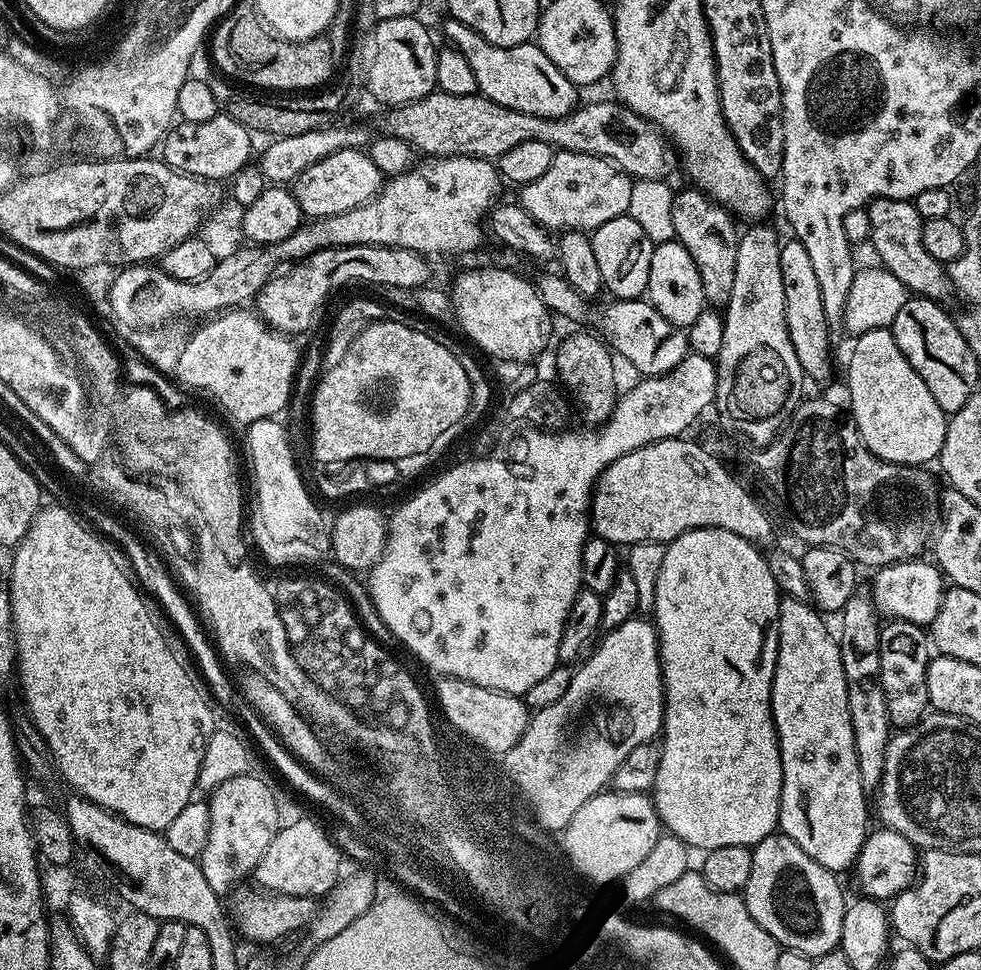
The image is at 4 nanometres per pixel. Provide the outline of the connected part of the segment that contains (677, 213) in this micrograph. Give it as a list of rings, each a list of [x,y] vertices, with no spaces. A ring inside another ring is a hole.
[[[695,186],[679,189],[673,198],[673,220],[675,239],[680,241],[686,250],[690,250],[690,258],[698,266],[698,274],[702,278],[705,301],[712,306],[727,305],[734,290],[736,263],[738,262],[738,231],[737,221],[729,212],[706,192]]]

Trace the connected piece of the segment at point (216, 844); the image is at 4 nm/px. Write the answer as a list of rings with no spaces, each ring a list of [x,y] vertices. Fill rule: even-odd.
[[[228,774],[212,790],[212,797],[206,800],[210,810],[210,838],[206,838],[198,863],[212,889],[227,894],[233,891],[232,884],[255,873],[262,854],[266,854],[266,846],[279,834],[282,827],[280,804],[271,786],[256,776]]]

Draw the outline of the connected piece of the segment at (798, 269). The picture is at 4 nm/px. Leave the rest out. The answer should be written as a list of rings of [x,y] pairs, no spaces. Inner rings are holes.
[[[795,238],[785,239],[780,245],[780,265],[782,286],[786,290],[786,324],[790,330],[790,342],[794,342],[792,352],[798,354],[798,362],[809,381],[824,380],[832,372],[832,340],[828,337],[830,325],[826,316],[826,306],[822,304],[822,289],[818,286],[818,277],[814,274],[810,254],[806,254],[806,246],[802,246],[802,242]]]

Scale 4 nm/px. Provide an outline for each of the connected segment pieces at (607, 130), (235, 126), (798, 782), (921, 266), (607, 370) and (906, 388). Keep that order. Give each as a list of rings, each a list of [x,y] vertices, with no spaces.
[[[437,90],[410,104],[389,107],[383,131],[394,138],[402,138],[413,149],[420,151],[421,148],[428,158],[473,156],[496,162],[506,150],[514,150],[514,146],[521,142],[546,142],[561,152],[590,154],[610,160],[636,180],[665,179],[672,168],[674,152],[664,133],[646,118],[634,114],[634,110],[609,100],[600,100],[597,104],[581,103],[568,116],[546,118],[535,116],[533,112],[498,106],[498,102],[479,94],[466,96]]]
[[[219,114],[208,122],[183,121],[168,129],[168,135],[162,141],[162,159],[176,172],[187,176],[197,176],[203,180],[214,180],[217,182],[228,182],[240,175],[245,168],[249,167],[248,156],[253,155],[250,144],[249,125],[235,120],[235,115]]]
[[[785,595],[780,602],[780,641],[778,642],[778,662],[776,663],[776,673],[772,683],[772,694],[770,697],[770,711],[772,719],[776,721],[776,735],[780,738],[780,762],[782,765],[782,779],[779,781],[780,800],[778,796],[778,828],[783,835],[788,836],[814,862],[818,862],[826,870],[837,874],[843,874],[844,871],[851,869],[855,865],[858,854],[862,850],[864,840],[868,837],[870,825],[868,825],[868,800],[866,789],[860,771],[858,770],[858,754],[854,746],[854,726],[850,718],[850,702],[848,701],[848,687],[846,686],[846,670],[842,666],[842,654],[837,637],[830,629],[824,625],[825,617],[808,600],[796,600],[794,597]]]
[[[876,199],[867,205],[870,214],[871,238],[869,240],[878,254],[879,263],[896,276],[908,291],[925,300],[944,302],[954,289],[948,269],[930,250],[925,249],[924,218],[913,201],[902,199]]]
[[[574,334],[566,339],[556,358],[561,385],[581,403],[580,412],[590,426],[599,426],[612,417],[620,397],[616,378],[615,357],[611,349],[597,336]]]
[[[891,327],[872,329],[859,335],[852,348],[852,357],[848,360],[848,400],[852,403],[850,415],[856,422],[864,445],[874,453],[877,460],[887,460],[889,464],[924,464],[927,460],[935,461],[946,442],[946,430],[949,417],[934,402],[934,394],[926,390],[926,382],[918,378],[914,366],[898,350],[898,342],[894,342]]]

